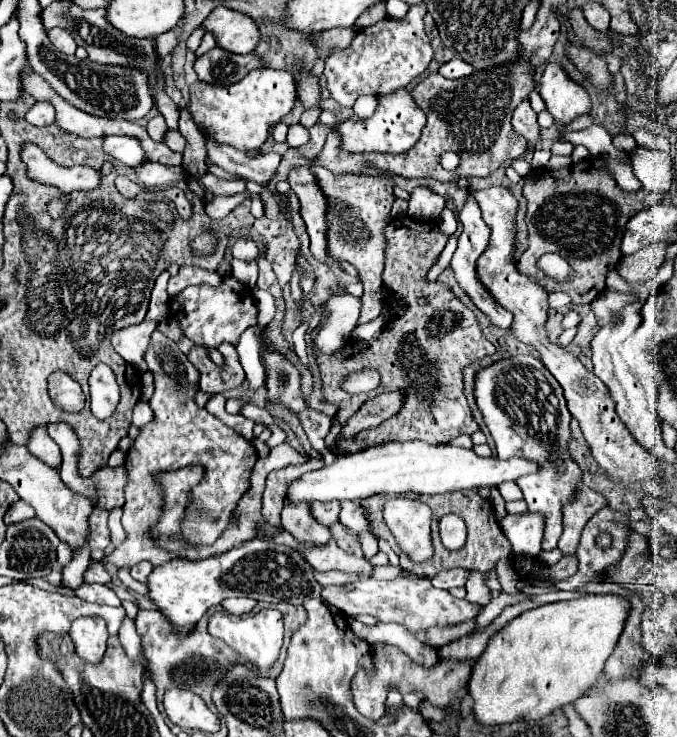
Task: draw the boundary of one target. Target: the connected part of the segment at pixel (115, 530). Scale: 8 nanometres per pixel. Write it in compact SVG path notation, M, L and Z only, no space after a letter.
M114 509L110 513L110 521L108 521L108 527L110 527L110 533L112 533L112 543L116 547L124 543L124 527L120 523L120 517L122 517L122 509Z

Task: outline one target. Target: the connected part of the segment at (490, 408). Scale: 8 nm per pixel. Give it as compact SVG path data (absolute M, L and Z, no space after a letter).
M514 355L500 359L474 377L474 399L486 427L496 443L500 459L528 457L540 463L540 471L520 477L516 483L524 493L528 511L546 517L542 549L554 549L562 535L562 503L572 497L574 483L582 481L582 471L568 453L570 411L562 397L562 387L538 357Z

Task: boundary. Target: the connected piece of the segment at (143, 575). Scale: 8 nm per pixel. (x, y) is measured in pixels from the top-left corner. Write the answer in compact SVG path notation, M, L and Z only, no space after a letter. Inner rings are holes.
M142 561L140 565L134 565L134 567L130 569L130 575L132 575L136 581L140 581L140 583L146 583L146 579L148 579L150 571L152 571L152 565L150 565L148 561Z

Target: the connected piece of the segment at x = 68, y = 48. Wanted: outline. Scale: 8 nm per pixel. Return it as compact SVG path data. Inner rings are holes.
M54 27L48 31L48 39L54 43L54 47L62 53L74 53L76 51L76 41L74 37L68 33L68 29L62 27Z

